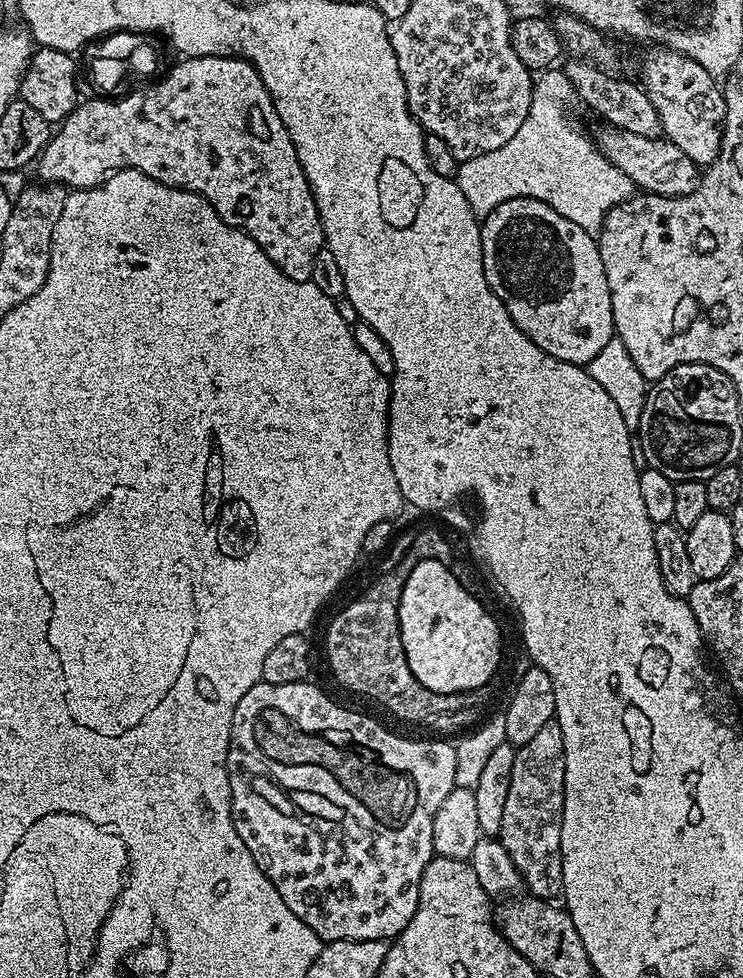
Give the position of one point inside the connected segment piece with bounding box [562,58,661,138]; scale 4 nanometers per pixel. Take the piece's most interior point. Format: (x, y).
(622, 105)

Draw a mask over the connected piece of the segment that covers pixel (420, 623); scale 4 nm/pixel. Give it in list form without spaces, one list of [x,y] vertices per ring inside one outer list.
[[[418,562],[405,581],[408,592],[400,610],[406,662],[422,686],[442,694],[485,687],[500,664],[500,628],[495,618],[452,572],[442,562]]]

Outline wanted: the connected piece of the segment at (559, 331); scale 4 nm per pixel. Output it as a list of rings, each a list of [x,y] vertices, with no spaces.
[[[510,198],[510,202],[502,202],[502,206],[494,209],[489,216],[483,217],[480,225],[480,237],[482,238],[482,266],[486,270],[486,282],[490,286],[490,290],[494,290],[494,294],[502,302],[502,306],[506,306],[510,318],[514,318],[514,326],[518,326],[518,330],[522,330],[522,334],[526,334],[526,338],[530,338],[530,342],[534,342],[534,346],[546,350],[546,354],[550,354],[562,362],[586,366],[592,361],[594,354],[598,354],[598,350],[602,350],[602,346],[606,346],[606,342],[613,340],[614,318],[610,302],[610,286],[606,282],[606,270],[602,266],[600,246],[593,233],[582,230],[582,226],[570,222],[570,218],[562,218],[562,214],[558,214],[558,210],[546,206],[546,202],[534,198]]]

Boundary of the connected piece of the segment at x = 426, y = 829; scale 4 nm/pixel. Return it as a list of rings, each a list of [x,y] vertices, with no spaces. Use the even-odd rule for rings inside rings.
[[[261,682],[250,690],[246,690],[246,694],[242,694],[242,698],[234,710],[234,722],[232,723],[232,733],[230,734],[230,742],[228,743],[228,777],[230,778],[230,798],[232,799],[230,819],[234,822],[236,836],[242,838],[244,851],[251,854],[254,862],[258,862],[262,874],[266,874],[269,884],[274,886],[279,900],[286,902],[286,906],[290,906],[290,910],[294,910],[294,914],[298,914],[298,918],[302,918],[302,922],[306,922],[306,926],[310,926],[310,930],[314,930],[314,934],[318,934],[321,941],[383,940],[385,942],[391,942],[402,934],[402,930],[406,930],[410,918],[414,918],[414,910],[418,910],[419,882],[422,874],[426,870],[426,866],[431,862],[434,855],[432,849],[434,846],[434,816],[437,814],[442,802],[445,801],[446,796],[450,794],[452,788],[456,787],[456,783],[454,782],[454,758],[456,757],[456,750],[451,743],[447,744],[444,741],[447,739],[444,738],[436,738],[440,740],[407,740],[406,737],[399,736],[396,732],[387,732],[378,721],[371,720],[363,711],[355,713],[343,703],[340,704],[335,704],[322,689],[315,688],[312,682],[287,684],[286,686]]]

